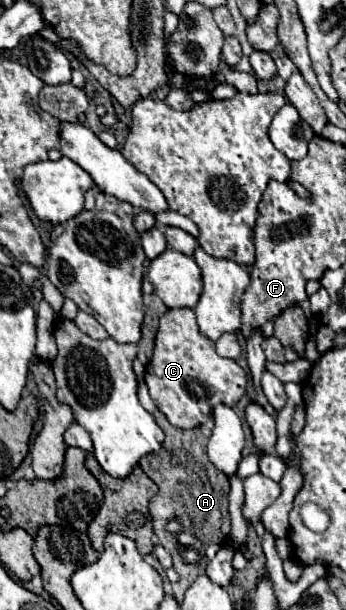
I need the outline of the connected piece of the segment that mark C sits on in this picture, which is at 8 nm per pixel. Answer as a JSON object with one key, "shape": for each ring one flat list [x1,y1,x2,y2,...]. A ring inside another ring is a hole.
{"shape":[[169,309,159,321,153,357,145,367,145,383,171,425,193,429,203,425,217,405,235,405,245,395,247,375,233,359,215,353,215,343,199,333,191,309]]}

